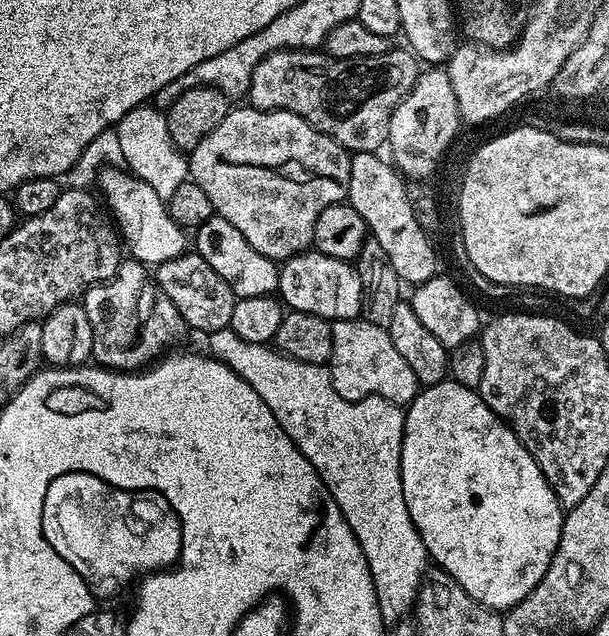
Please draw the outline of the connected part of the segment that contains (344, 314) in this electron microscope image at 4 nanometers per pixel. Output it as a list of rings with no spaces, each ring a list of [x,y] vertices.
[[[314,248],[295,254],[280,266],[278,294],[288,310],[310,312],[329,320],[358,318],[364,309],[362,280],[355,265],[342,258],[319,254]]]

